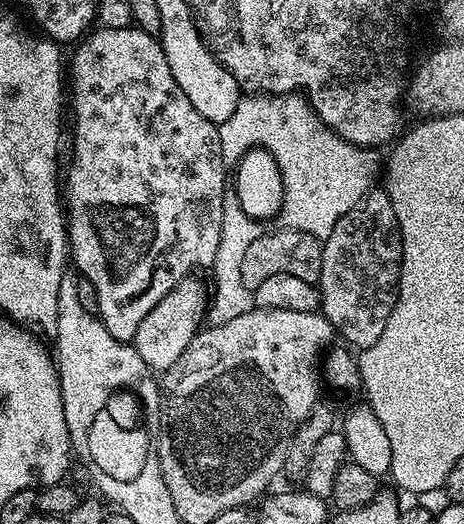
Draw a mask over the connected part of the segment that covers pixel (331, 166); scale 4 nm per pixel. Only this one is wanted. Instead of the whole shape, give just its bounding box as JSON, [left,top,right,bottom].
[218,93,384,239]

